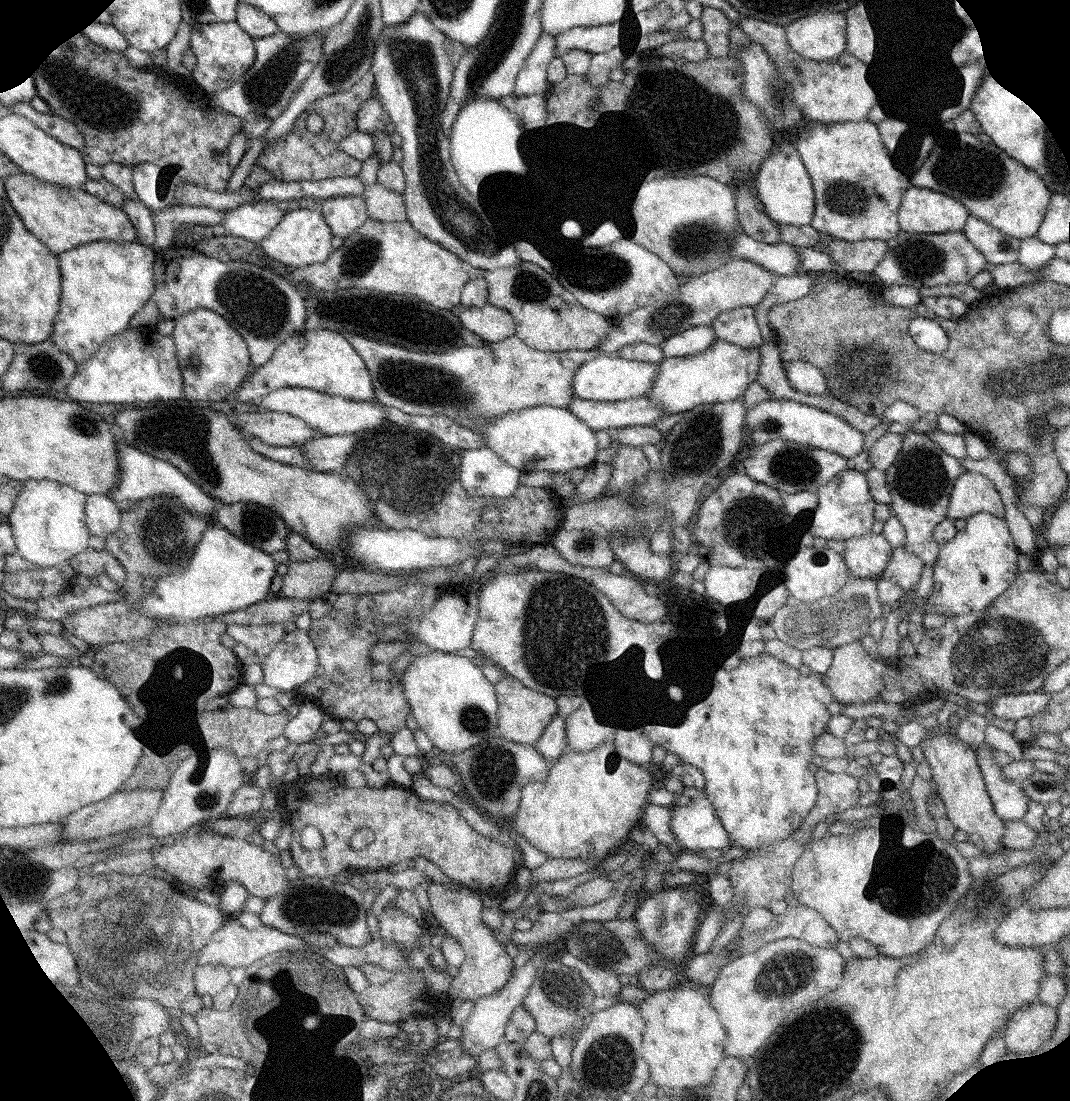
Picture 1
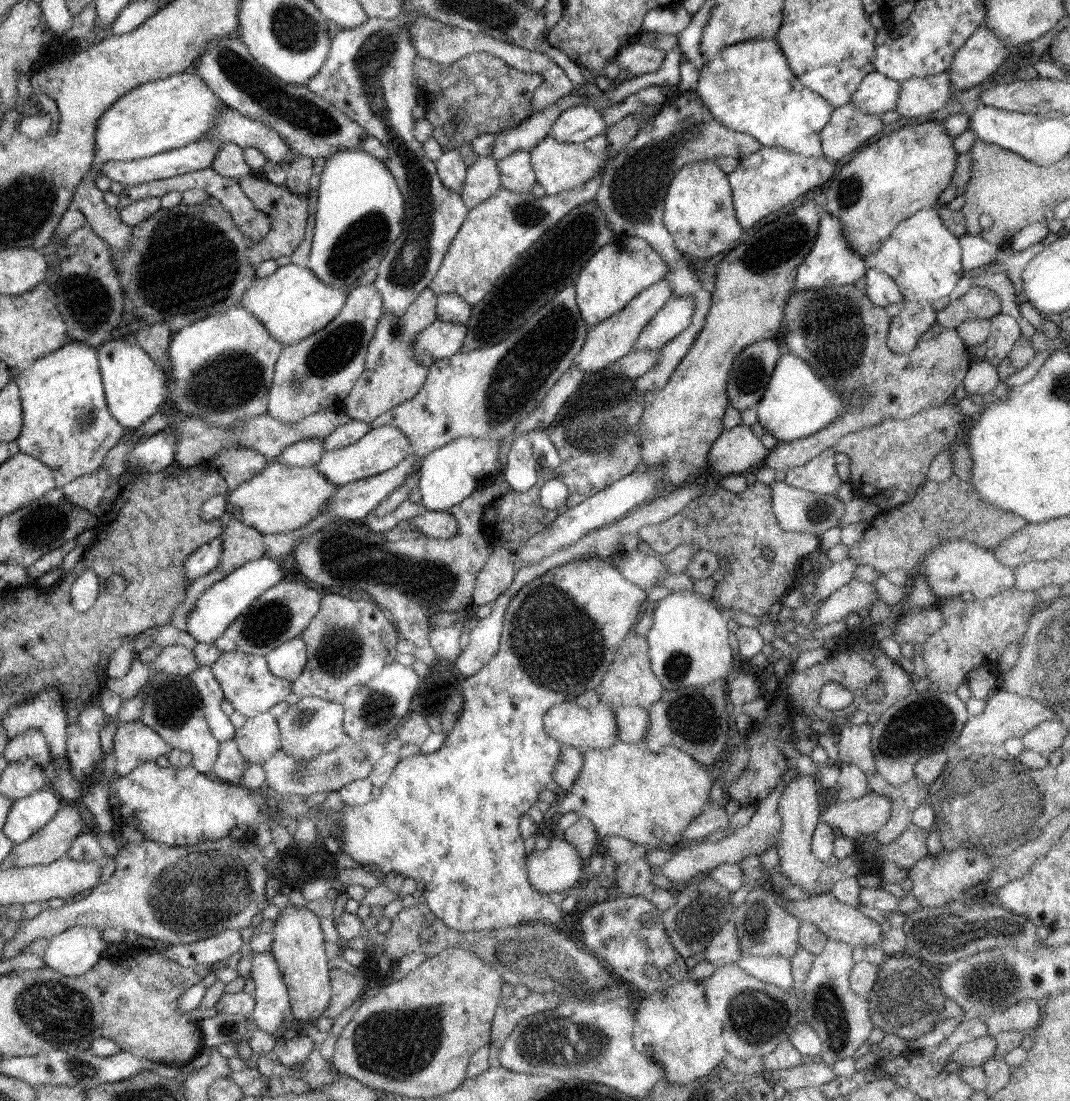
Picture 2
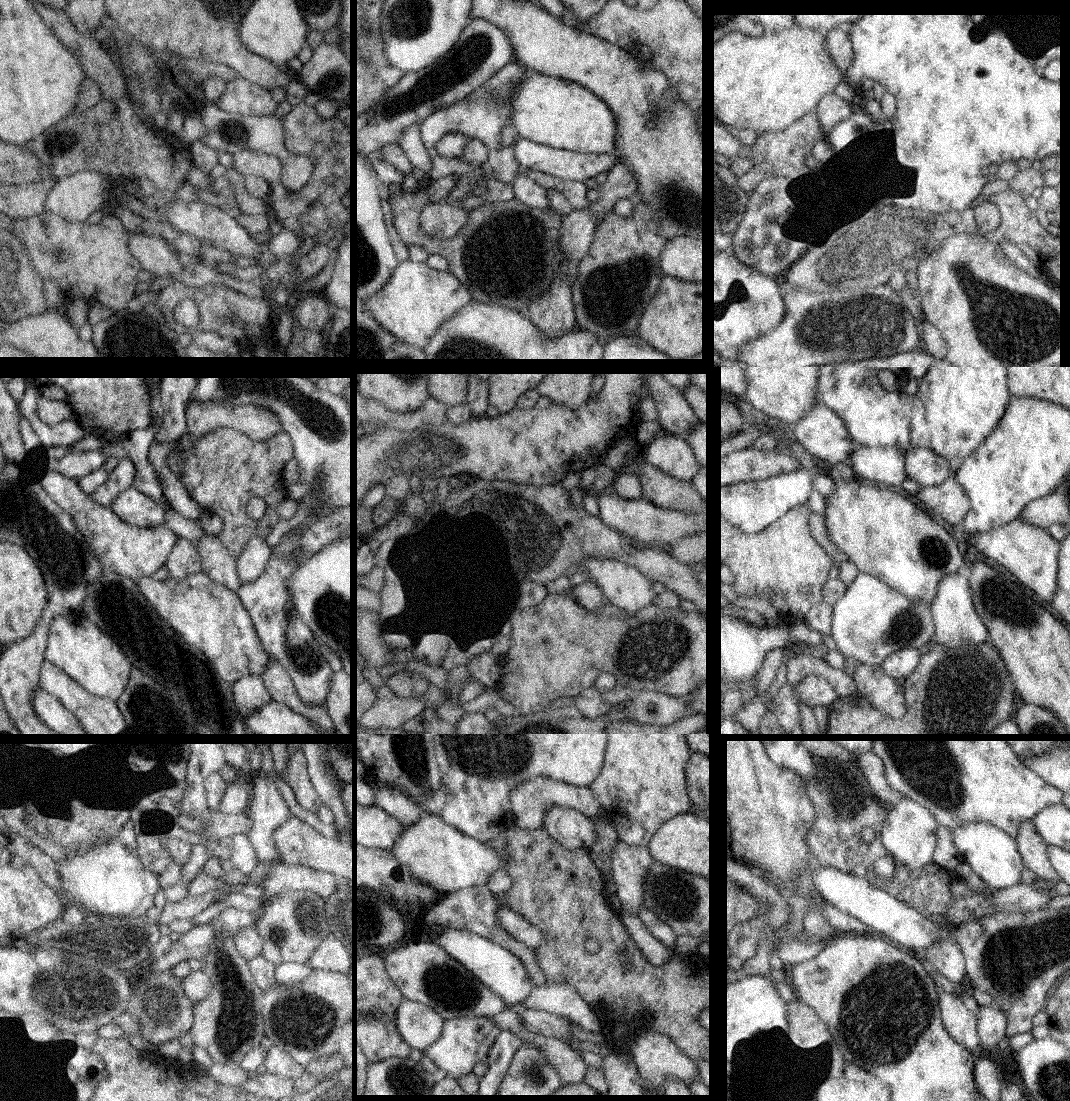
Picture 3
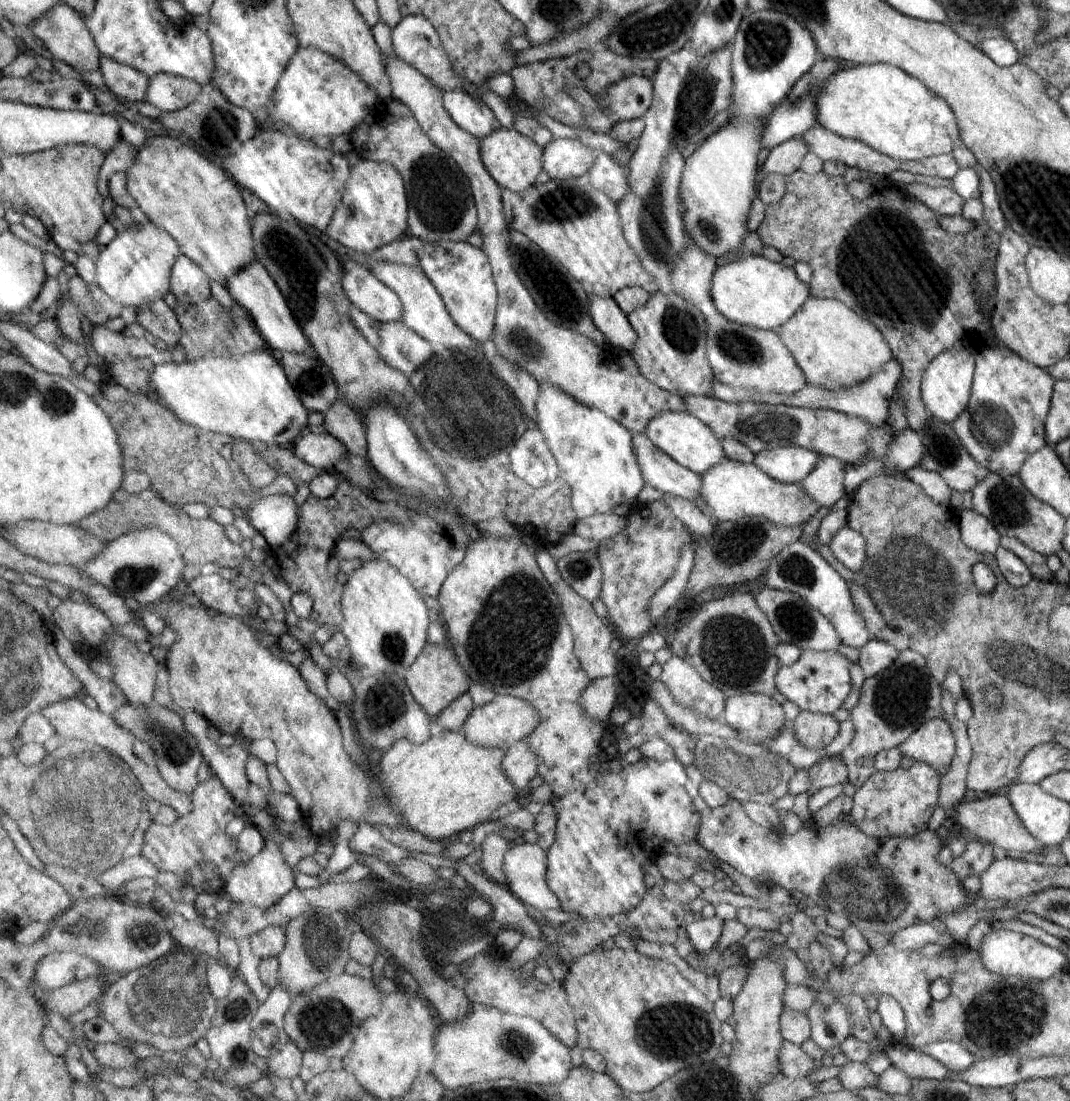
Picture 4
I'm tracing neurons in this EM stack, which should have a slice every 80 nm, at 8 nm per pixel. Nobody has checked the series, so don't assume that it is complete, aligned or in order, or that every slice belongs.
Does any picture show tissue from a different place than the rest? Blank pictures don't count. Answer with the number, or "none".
none

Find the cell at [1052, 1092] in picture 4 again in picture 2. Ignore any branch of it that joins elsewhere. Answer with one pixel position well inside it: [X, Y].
[53, 1100]

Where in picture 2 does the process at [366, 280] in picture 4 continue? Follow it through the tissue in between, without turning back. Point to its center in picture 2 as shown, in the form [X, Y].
[675, 315]

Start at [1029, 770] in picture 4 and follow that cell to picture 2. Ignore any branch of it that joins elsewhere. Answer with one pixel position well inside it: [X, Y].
[33, 745]

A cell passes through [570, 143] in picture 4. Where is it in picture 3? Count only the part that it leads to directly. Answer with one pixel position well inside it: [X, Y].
[184, 562]

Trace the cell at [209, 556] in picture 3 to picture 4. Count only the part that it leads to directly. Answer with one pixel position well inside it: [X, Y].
[609, 175]

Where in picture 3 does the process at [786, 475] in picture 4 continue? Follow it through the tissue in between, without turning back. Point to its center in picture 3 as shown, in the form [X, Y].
[406, 811]

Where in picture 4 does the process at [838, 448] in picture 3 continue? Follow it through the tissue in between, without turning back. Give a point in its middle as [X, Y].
[64, 32]

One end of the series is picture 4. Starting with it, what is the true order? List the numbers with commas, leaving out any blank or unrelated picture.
4, 1, 2, 3

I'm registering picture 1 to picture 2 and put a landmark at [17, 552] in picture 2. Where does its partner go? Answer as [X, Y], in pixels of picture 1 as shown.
[969, 270]

